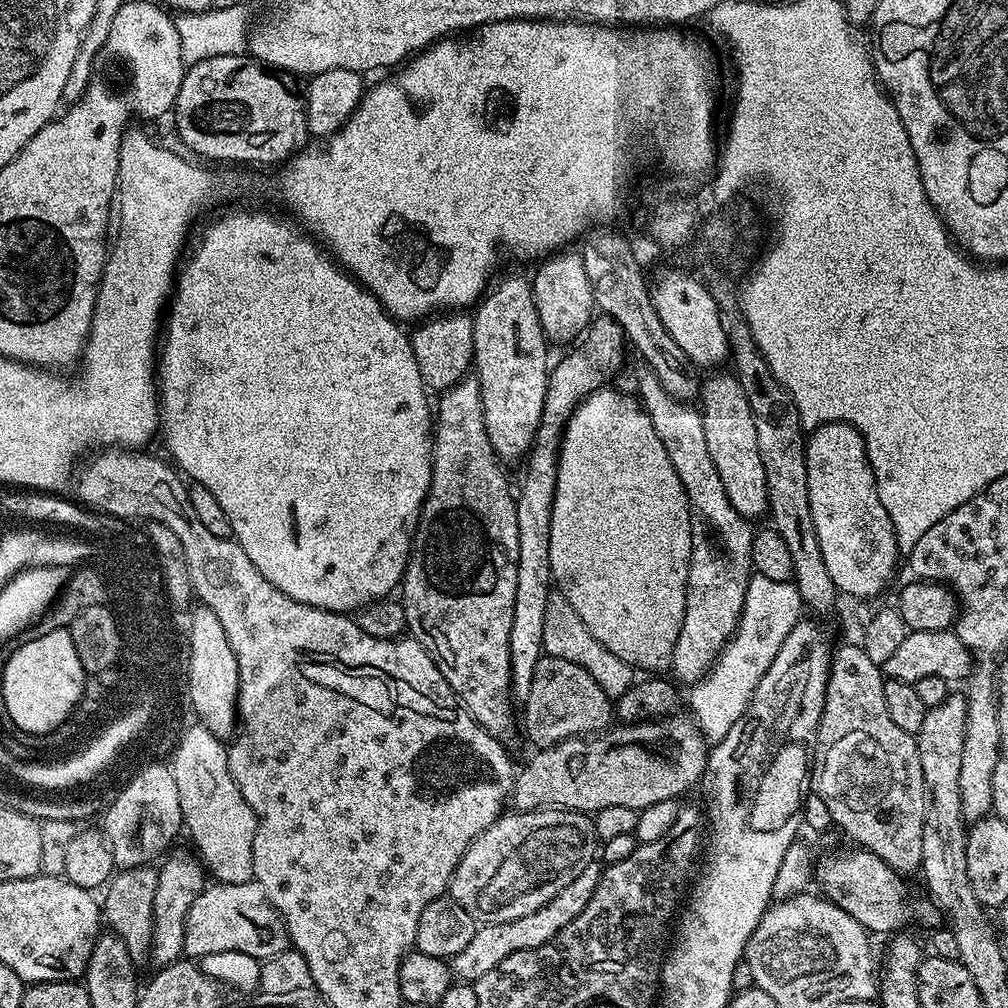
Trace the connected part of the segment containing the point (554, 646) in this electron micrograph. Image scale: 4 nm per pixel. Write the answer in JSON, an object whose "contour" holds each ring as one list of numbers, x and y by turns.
{"contour":[[559,594,549,595,548,598,544,623,544,652,554,658,566,658,566,662,582,666,582,670,586,670,586,674,590,674,590,678,594,678,594,682,602,686,609,698,619,698,633,686,632,665,622,662,618,654,610,654,610,650,606,650,606,646,602,646,602,642,598,642,598,638,594,638,590,630,586,630,582,618,574,614,574,606,570,606,570,602,566,602,566,598]]}

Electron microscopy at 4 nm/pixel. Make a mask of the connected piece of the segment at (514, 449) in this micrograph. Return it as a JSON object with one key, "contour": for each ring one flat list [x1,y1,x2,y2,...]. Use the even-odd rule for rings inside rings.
{"contour":[[504,276,493,283,485,291,482,299,475,305,472,316,472,333,474,334,474,375,480,381,482,390,482,406,486,434,490,438,490,446,494,446,501,461,516,460,529,455,532,441,542,418,544,399,548,396,548,360,549,341,542,330,542,322,538,318,536,303,532,297,532,286,527,279,520,276]]}

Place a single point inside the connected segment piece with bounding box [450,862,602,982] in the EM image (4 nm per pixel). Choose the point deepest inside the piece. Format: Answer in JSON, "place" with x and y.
{"place":[492,942]}

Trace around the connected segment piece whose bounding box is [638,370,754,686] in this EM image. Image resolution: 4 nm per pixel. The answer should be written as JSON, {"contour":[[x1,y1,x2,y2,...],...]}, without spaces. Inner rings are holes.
{"contour":[[650,370,640,376,638,399,644,406,658,438,666,446,666,454,678,474,688,496,688,507,697,517,708,523,710,531,720,543,720,552,708,536,697,535,692,541,692,557,688,567,686,582,686,602,684,619,680,621,680,633,672,651,670,669,685,686,697,684,707,676,728,639,736,632,743,614,744,595,752,567,753,525,734,506,726,496,726,486,718,478,714,458,706,447,706,430,702,430,702,418,691,403,674,398,666,386]]}

